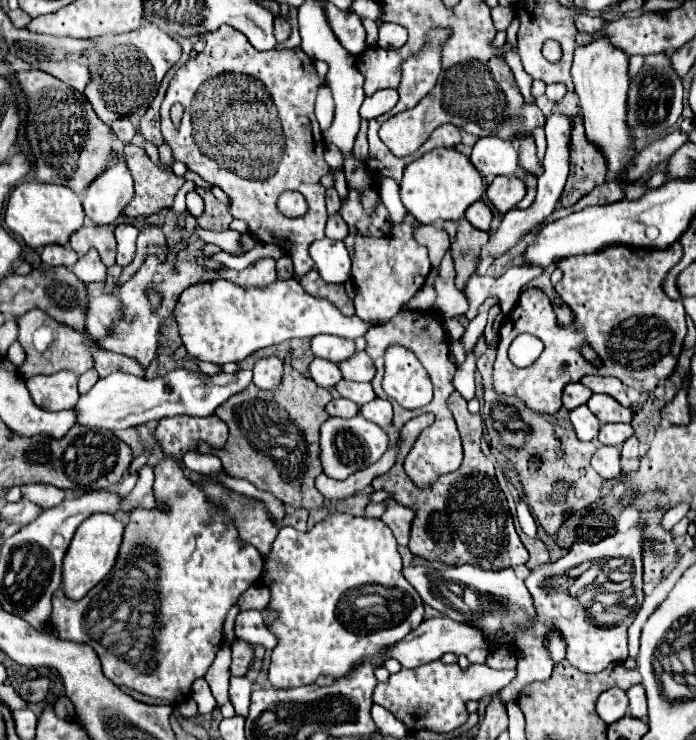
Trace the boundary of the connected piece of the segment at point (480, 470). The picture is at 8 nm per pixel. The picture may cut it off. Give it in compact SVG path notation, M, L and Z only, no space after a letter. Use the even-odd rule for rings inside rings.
M460 392L448 398L448 408L454 414L458 430L462 434L464 460L456 472L442 474L432 488L418 488L404 472L403 462L420 433L433 423L432 413L424 413L409 420L401 429L396 466L372 480L374 490L386 490L394 494L394 500L416 512L408 550L414 556L430 562L444 562L450 566L476 564L488 570L500 570L504 566L526 564L528 550L520 542L512 516L506 504L506 496L498 486L494 466L480 450L482 420L478 414L470 414L466 400Z

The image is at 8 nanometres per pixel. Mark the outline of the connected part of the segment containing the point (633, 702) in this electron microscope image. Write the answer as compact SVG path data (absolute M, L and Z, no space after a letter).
M640 684L632 686L628 690L628 698L630 698L630 716L644 718L646 716L646 694L644 694L644 688Z

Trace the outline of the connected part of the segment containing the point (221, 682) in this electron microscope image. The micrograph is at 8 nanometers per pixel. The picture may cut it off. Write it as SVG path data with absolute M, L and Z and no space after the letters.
M224 644L218 650L218 654L204 678L210 682L216 702L218 704L228 702L228 678L230 678L230 646L228 644Z

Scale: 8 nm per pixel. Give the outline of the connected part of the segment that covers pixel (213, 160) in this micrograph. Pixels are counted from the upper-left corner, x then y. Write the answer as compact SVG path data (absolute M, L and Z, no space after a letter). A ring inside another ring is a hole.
M220 26L216 32L204 32L202 40L206 42L204 50L196 58L190 58L186 64L182 64L176 70L176 76L170 80L166 98L160 108L162 136L172 148L174 160L186 164L188 170L222 188L230 196L230 214L234 218L246 220L250 234L254 234L262 242L290 240L294 272L298 276L304 276L314 268L308 246L314 240L324 238L324 224L328 216L324 206L326 190L322 188L320 178L330 170L330 166L324 162L324 138L314 116L314 100L320 80L316 76L312 60L300 48L258 52L250 46L244 34L232 30L232 26ZM176 102L184 106L184 118L178 128L174 128L168 114L170 104ZM284 190L298 190L306 198L306 216L286 218L276 210L276 200Z

